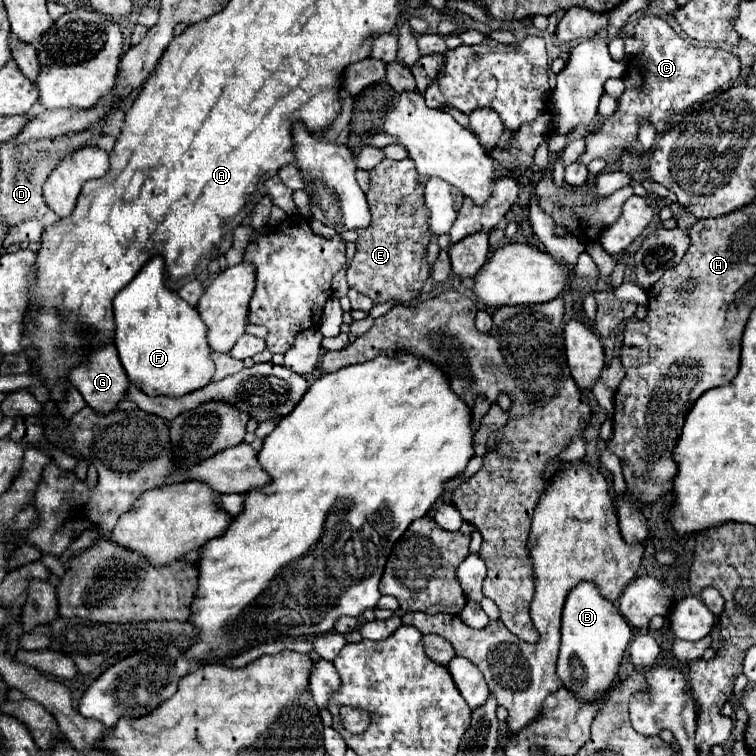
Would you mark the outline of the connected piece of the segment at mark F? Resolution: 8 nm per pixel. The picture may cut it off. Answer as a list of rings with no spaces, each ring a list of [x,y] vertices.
[[[160,256],[152,258],[136,278],[118,292],[114,298],[114,320],[116,320],[116,350],[120,354],[120,362],[130,378],[130,382],[148,396],[184,396],[198,388],[204,388],[214,376],[212,350],[206,342],[206,324],[200,320],[198,312],[180,300],[176,292],[168,290],[164,284],[164,260]]]

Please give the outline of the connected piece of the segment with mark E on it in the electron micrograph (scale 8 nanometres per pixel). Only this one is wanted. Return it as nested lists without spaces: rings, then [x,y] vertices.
[[[382,160],[376,168],[370,170],[370,190],[368,190],[368,204],[372,212],[372,224],[358,232],[356,254],[352,264],[346,272],[348,286],[366,294],[380,302],[394,302],[394,304],[410,304],[420,296],[424,282],[428,280],[430,268],[422,256],[426,256],[428,242],[430,242],[430,228],[428,218],[430,212],[424,204],[424,184],[412,160]]]

